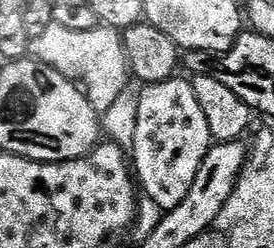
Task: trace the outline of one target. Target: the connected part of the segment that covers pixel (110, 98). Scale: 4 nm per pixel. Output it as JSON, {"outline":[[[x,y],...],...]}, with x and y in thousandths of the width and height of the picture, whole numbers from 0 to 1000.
{"outline":[[[186,93],[131,157],[109,161],[109,218],[142,254],[179,262],[270,335],[307,383],[325,423],[354,452],[383,452],[449,367],[467,363],[471,290],[449,194],[445,137],[423,113],[365,101],[354,117],[255,121]]]}

